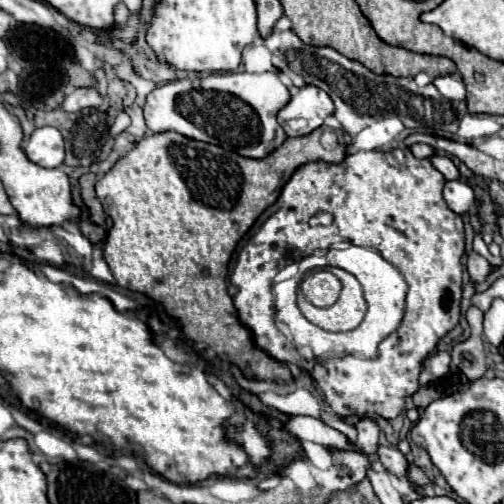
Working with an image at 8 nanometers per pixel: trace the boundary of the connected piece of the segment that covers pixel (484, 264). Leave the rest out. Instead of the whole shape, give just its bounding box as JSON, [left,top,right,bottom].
[467,252,489,284]

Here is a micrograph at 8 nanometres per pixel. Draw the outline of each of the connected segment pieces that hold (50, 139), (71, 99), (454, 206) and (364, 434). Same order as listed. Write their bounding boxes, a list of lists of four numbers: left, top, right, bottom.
[[25,126,65,168],[61,86,103,112],[443,180,475,216],[355,418,379,460]]

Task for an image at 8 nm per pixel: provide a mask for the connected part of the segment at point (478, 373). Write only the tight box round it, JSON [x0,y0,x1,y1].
[451,304,487,378]

